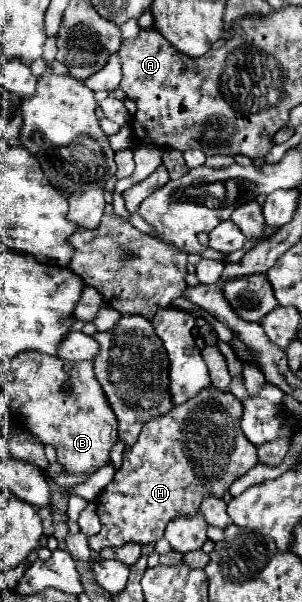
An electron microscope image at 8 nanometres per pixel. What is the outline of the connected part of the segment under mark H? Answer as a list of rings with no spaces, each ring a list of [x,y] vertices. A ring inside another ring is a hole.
[[[210,385],[204,391],[200,391],[200,395],[196,395],[194,399],[188,399],[188,403],[176,405],[172,413],[164,415],[164,419],[148,421],[134,447],[124,453],[122,467],[116,471],[114,481],[106,485],[96,499],[102,531],[88,539],[90,549],[100,551],[108,545],[118,547],[124,543],[156,543],[164,535],[166,523],[176,515],[196,513],[204,495],[222,497],[238,477],[242,477],[256,465],[256,447],[242,433],[240,417],[240,399],[236,399],[232,393],[220,391],[214,385]]]

